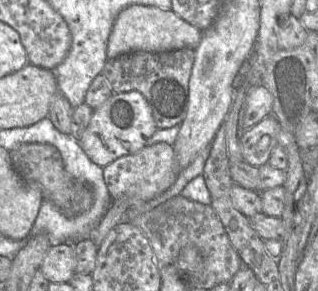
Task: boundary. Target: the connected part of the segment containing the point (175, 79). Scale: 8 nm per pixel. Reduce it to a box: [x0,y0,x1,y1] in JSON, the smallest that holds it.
[102,48,195,128]

